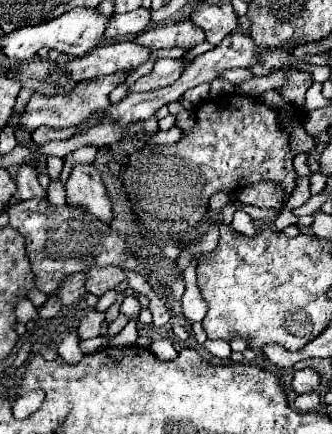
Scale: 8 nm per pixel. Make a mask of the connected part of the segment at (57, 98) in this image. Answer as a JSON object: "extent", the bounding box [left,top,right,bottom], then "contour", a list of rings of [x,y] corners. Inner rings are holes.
{"extent":[20,71,126,133],"contour":[[[120,71],[120,73],[112,73],[112,75],[106,75],[106,77],[98,77],[94,83],[88,83],[80,89],[76,89],[72,95],[64,95],[62,91],[56,91],[54,97],[46,97],[42,93],[34,93],[30,103],[26,105],[26,111],[22,113],[20,117],[20,127],[26,129],[28,133],[32,133],[36,127],[52,127],[52,129],[64,129],[64,127],[74,127],[74,125],[80,125],[84,121],[88,121],[92,115],[96,113],[102,113],[110,107],[110,91],[120,85],[124,79],[126,79],[126,71]]]}

